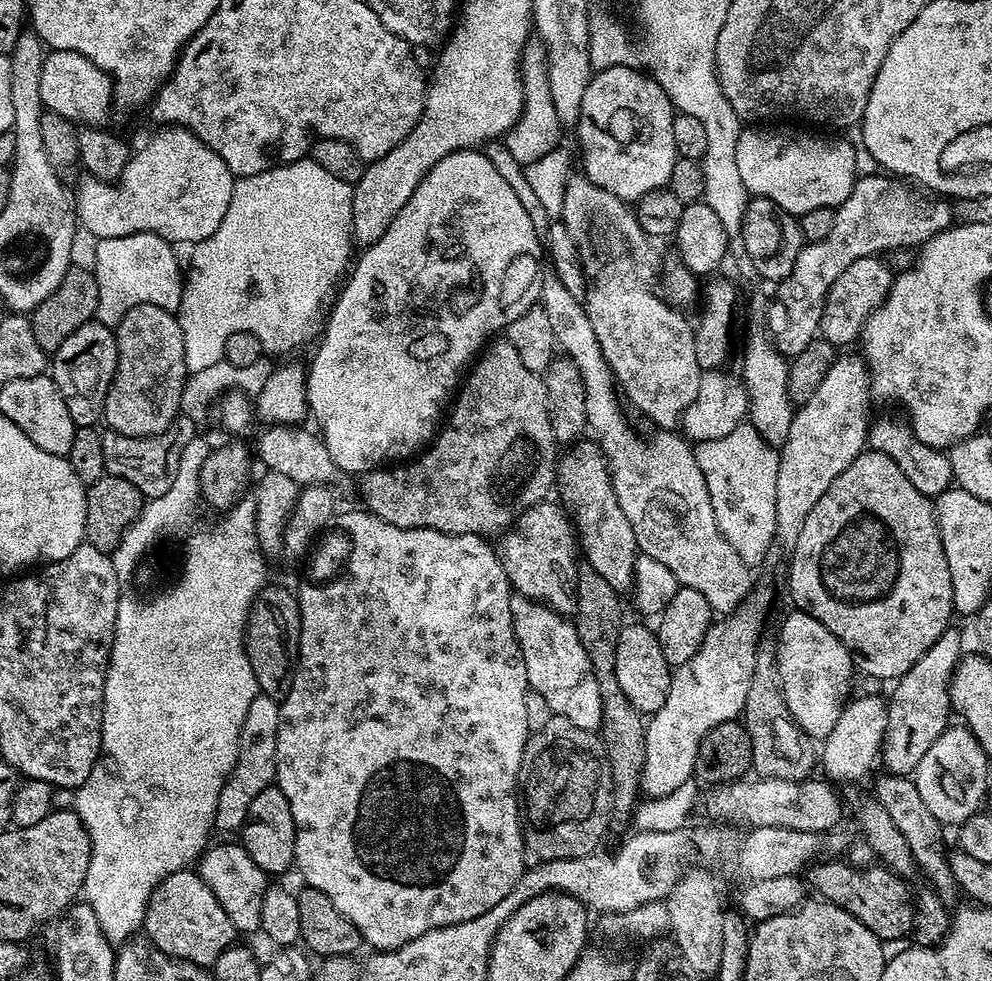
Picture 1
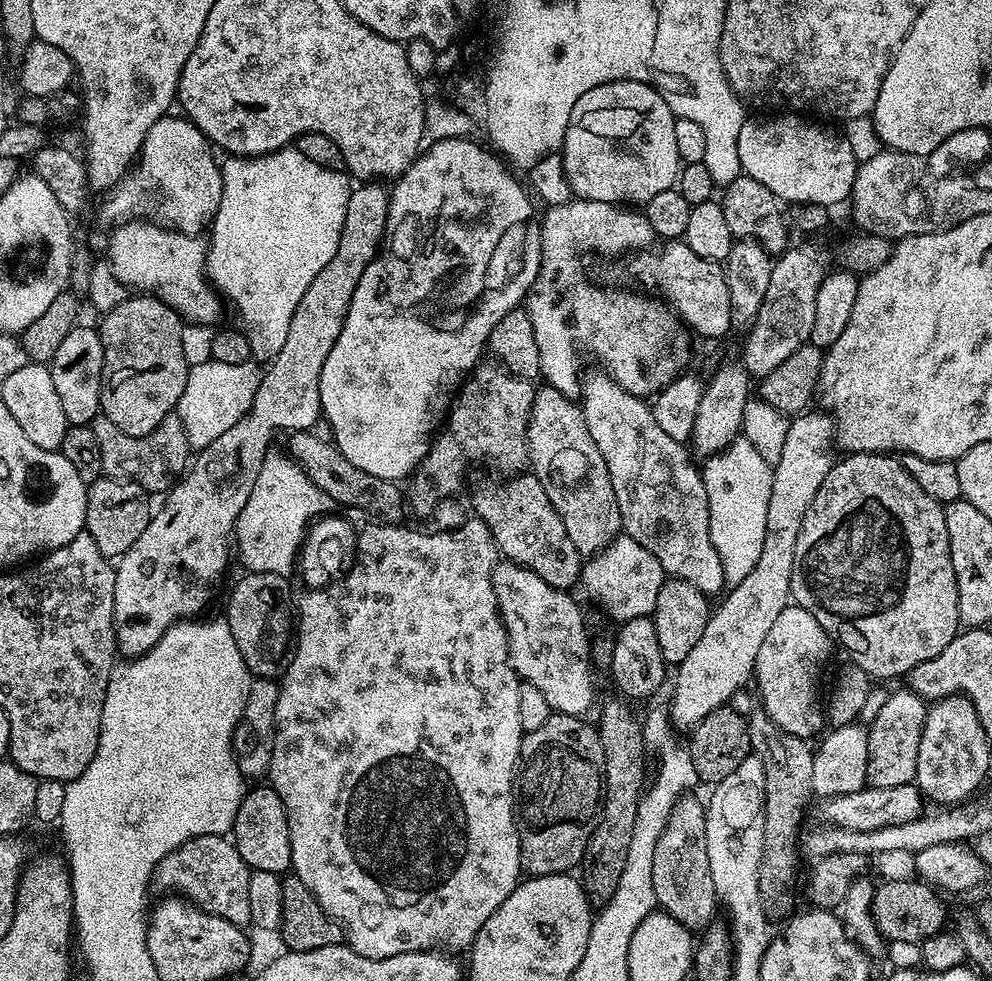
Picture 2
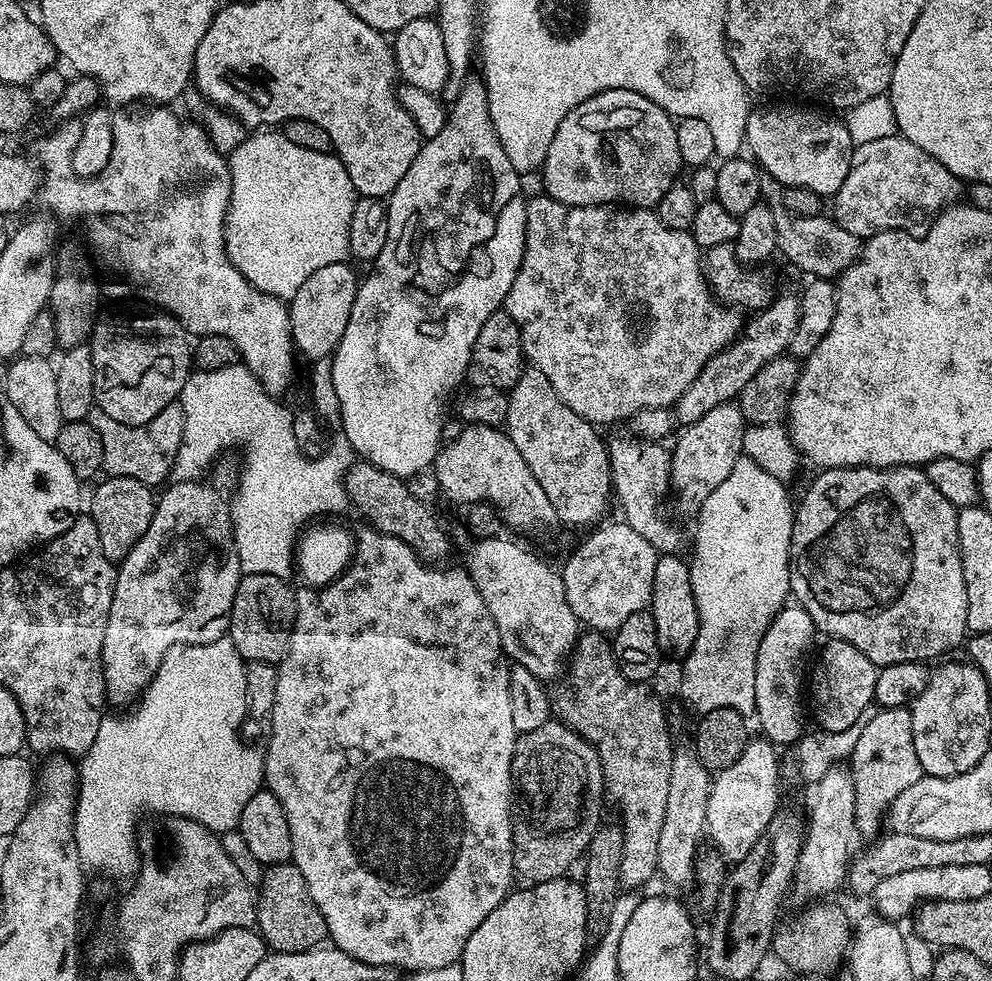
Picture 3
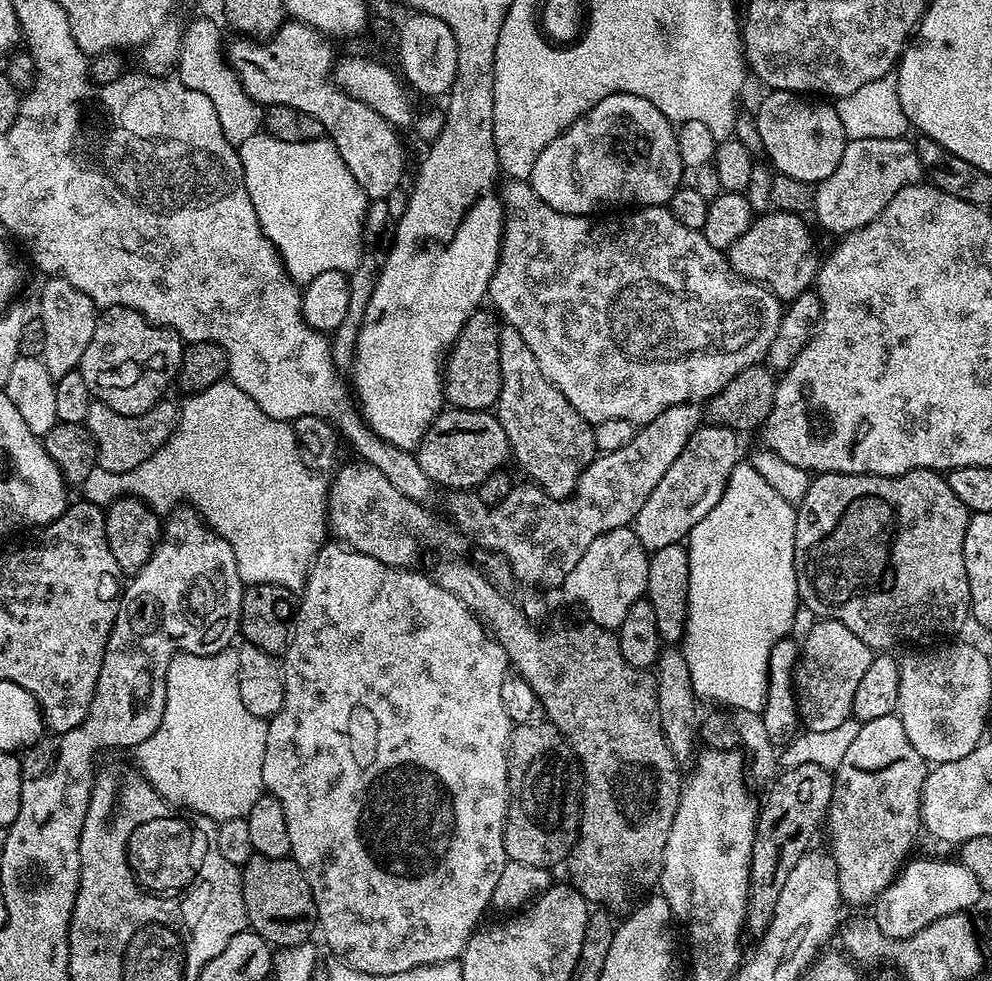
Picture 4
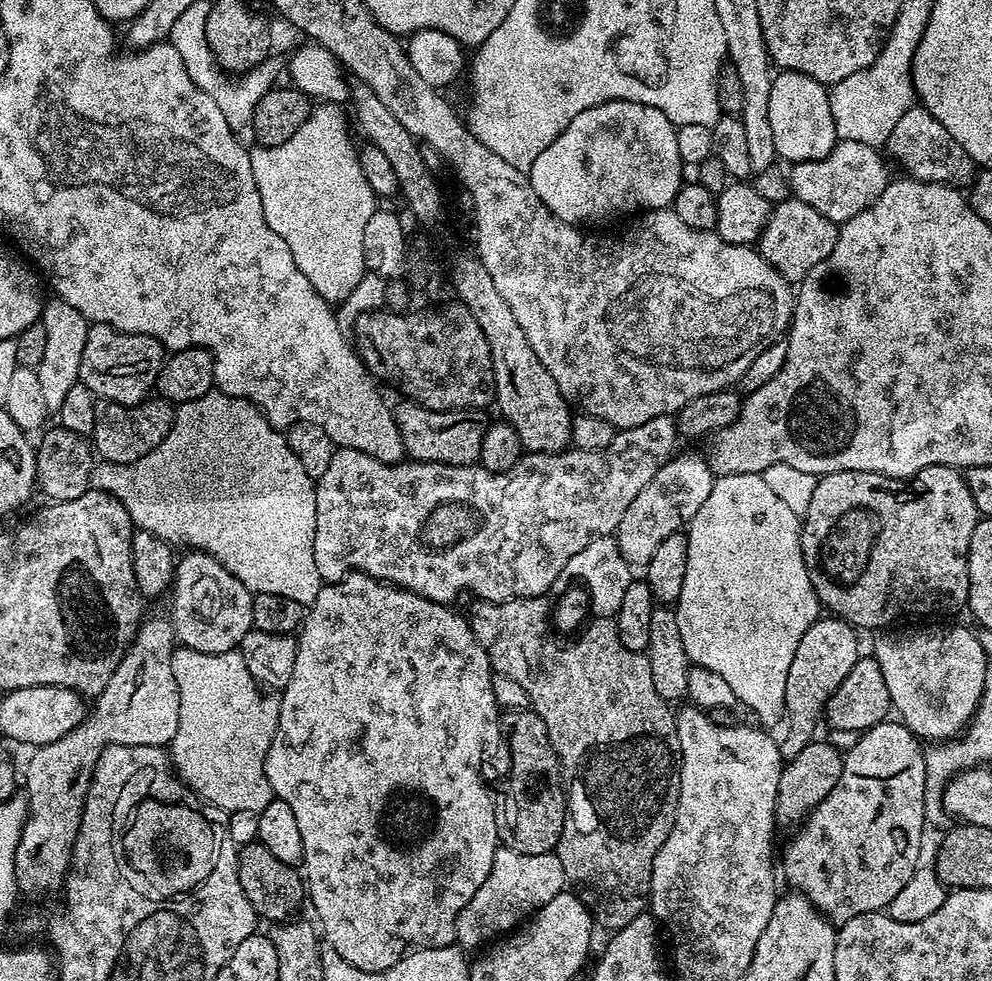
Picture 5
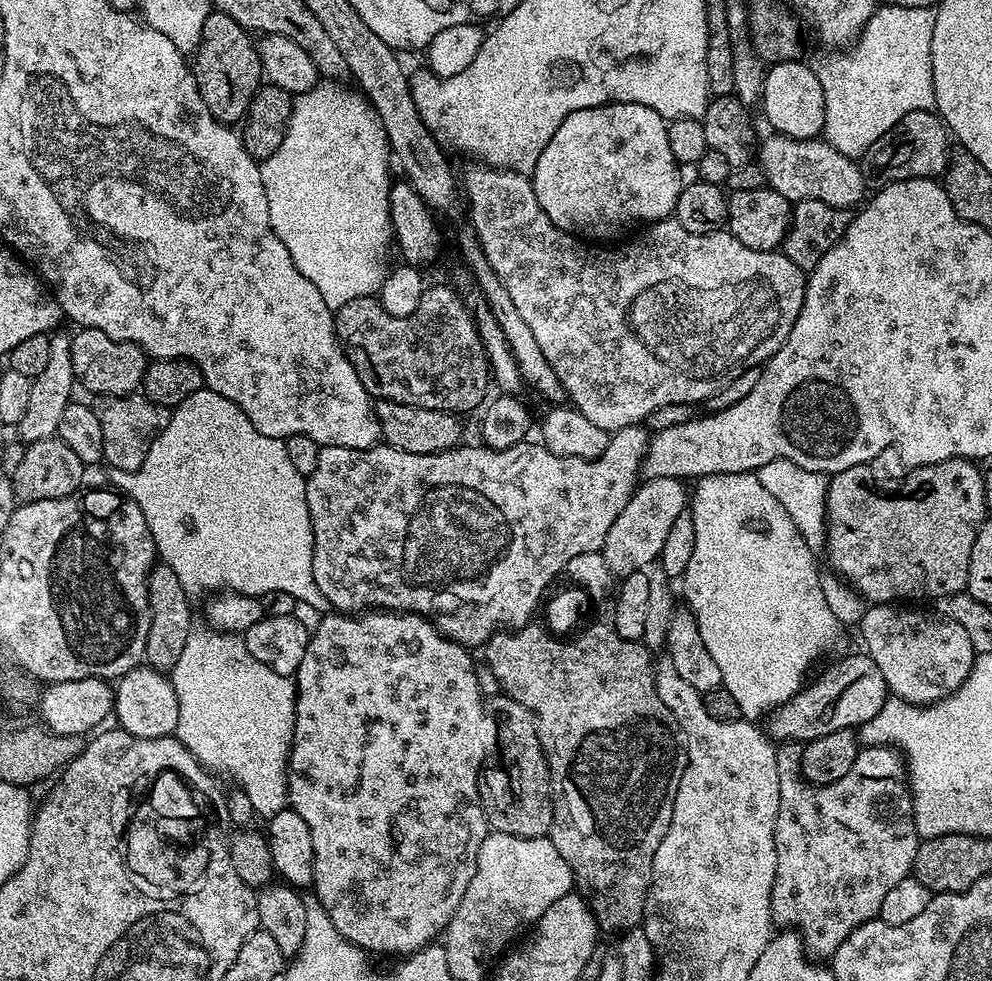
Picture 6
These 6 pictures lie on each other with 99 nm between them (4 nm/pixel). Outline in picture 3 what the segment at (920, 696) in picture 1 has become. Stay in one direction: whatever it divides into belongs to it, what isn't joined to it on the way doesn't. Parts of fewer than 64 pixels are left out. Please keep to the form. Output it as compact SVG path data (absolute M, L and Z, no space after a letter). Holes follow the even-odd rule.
M907 707L880 708L868 721L863 722L857 745L850 755L850 771L854 782L857 833L861 837L875 837L881 831L882 817L894 798L898 798L906 786L914 786L914 782L924 775L918 754L914 754L912 713Z

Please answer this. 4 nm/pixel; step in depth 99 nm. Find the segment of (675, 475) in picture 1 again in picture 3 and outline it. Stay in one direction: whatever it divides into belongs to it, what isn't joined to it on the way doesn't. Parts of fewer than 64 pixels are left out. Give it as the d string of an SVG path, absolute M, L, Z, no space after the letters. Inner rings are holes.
M629 437L607 441L615 499L620 502L626 524L650 542L657 553L673 555L680 550L682 534L678 527L659 516L664 498L671 489L671 451L663 443Z

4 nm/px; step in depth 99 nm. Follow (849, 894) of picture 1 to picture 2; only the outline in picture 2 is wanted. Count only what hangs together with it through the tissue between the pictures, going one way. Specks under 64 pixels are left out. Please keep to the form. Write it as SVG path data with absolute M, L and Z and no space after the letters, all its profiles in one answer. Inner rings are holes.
M911 878L912 880L888 880L885 884L882 882L876 884L876 893L872 899L872 917L878 926L881 936L885 941L896 944L913 944L919 946L924 943L926 938L930 938L934 934L945 931L945 922L949 919L949 909L944 909L944 904L940 901L941 893L933 888L931 884L924 883L919 878Z

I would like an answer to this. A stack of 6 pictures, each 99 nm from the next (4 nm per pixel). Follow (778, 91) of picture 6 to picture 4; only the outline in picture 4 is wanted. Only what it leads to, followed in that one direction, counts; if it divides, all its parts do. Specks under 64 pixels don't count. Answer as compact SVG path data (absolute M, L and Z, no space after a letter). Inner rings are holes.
M794 92L767 93L768 97L754 108L758 122L758 138L762 138L767 163L781 176L798 178L798 182L810 185L822 183L842 162L842 154L848 145L842 118L838 118L835 107L828 102L815 104L815 99L805 98Z

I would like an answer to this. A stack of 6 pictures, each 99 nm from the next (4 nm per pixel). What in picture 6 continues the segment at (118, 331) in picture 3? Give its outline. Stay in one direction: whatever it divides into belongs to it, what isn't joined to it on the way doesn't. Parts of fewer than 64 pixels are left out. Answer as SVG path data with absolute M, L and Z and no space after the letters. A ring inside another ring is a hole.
M80 328L77 333L77 336L71 337L70 358L74 362L74 374L81 389L84 387L86 391L96 396L126 396L135 393L143 385L144 372L148 369L150 360L139 346L110 338L97 328Z

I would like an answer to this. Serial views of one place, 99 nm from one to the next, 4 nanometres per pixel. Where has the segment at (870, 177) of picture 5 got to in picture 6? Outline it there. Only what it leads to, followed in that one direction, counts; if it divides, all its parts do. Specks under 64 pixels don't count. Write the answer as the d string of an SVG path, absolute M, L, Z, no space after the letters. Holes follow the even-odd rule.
M779 134L769 135L769 140L759 145L758 163L764 171L767 187L793 202L821 200L835 208L855 209L865 199L866 176L855 159L830 146L827 140L795 140Z

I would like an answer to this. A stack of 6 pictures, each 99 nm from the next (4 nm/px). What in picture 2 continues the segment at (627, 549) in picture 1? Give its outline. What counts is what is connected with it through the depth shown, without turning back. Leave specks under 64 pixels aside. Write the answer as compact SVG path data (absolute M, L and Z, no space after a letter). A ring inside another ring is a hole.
M537 387L526 438L531 475L542 482L542 490L546 490L546 498L550 498L554 510L558 510L570 542L574 542L581 557L596 555L621 535L622 529L610 471L586 428L581 405L558 390Z

